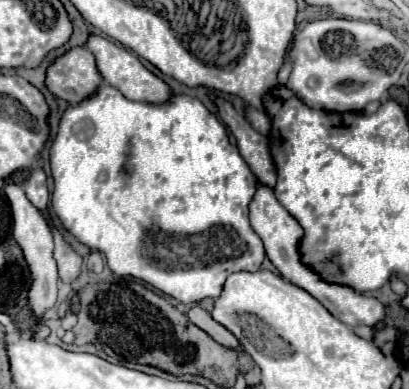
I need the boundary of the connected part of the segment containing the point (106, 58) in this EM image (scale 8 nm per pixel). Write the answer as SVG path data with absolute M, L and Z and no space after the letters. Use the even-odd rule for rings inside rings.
M89 34L85 48L91 50L91 54L95 56L95 64L97 64L97 70L99 70L103 82L115 86L125 98L139 100L139 102L165 102L165 100L171 96L169 86L167 86L159 76L155 76L153 72L149 72L149 70L139 62L139 58L137 58L131 50L123 48L121 44L113 44L111 40L107 40L107 38L103 38L103 36Z

